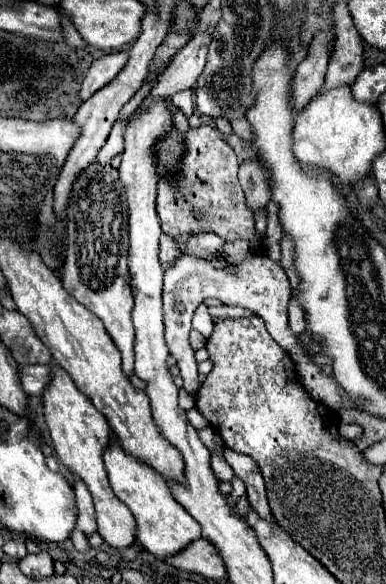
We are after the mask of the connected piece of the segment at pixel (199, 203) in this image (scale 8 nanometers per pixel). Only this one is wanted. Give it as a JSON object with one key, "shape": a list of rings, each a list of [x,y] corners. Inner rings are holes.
{"shape":[[[202,125],[202,129],[190,129],[186,133],[186,141],[188,155],[180,167],[180,181],[168,181],[168,177],[164,177],[164,181],[158,183],[156,209],[162,231],[168,235],[212,231],[226,241],[244,237],[252,241],[254,251],[260,251],[262,245],[254,231],[254,217],[248,213],[244,193],[236,177],[238,159],[234,149],[224,141],[222,133],[210,125]]]}

